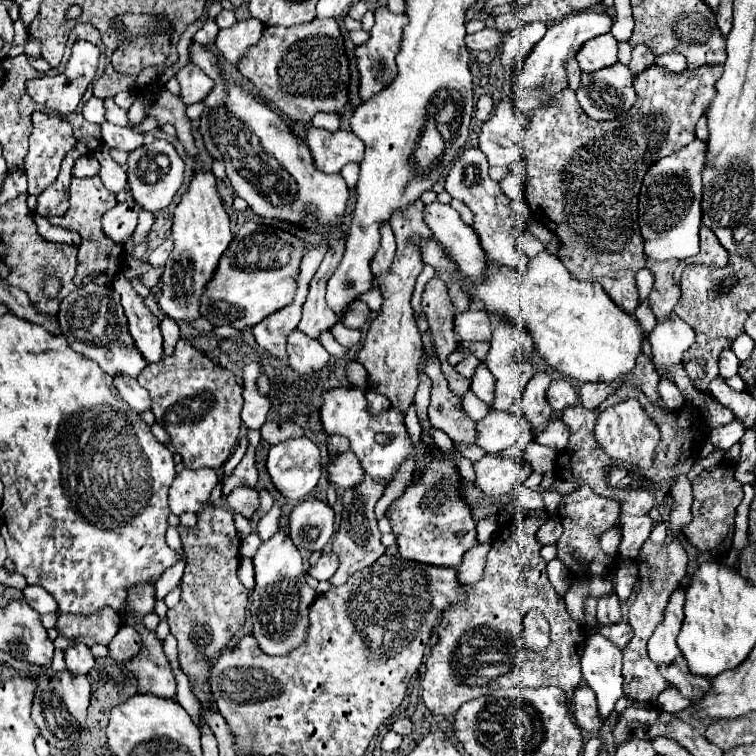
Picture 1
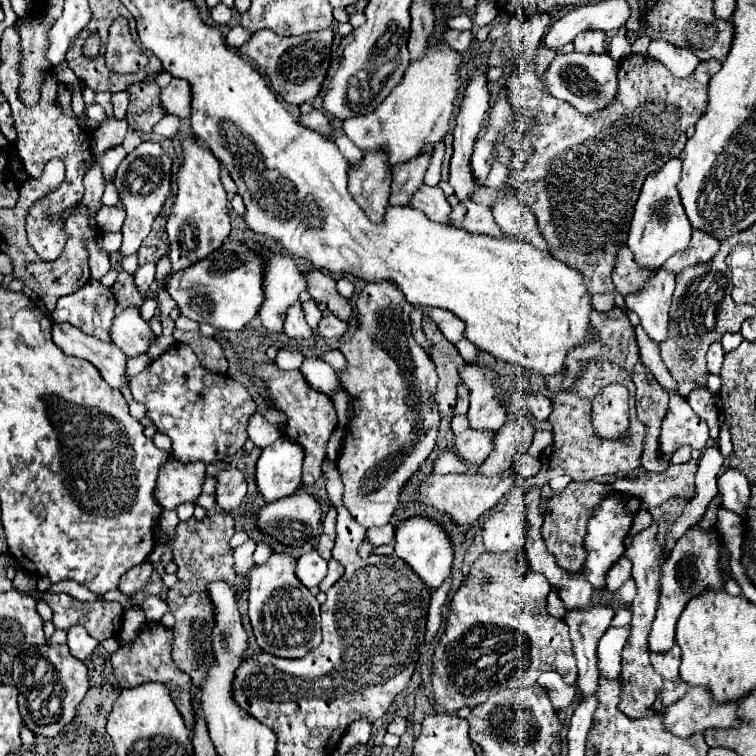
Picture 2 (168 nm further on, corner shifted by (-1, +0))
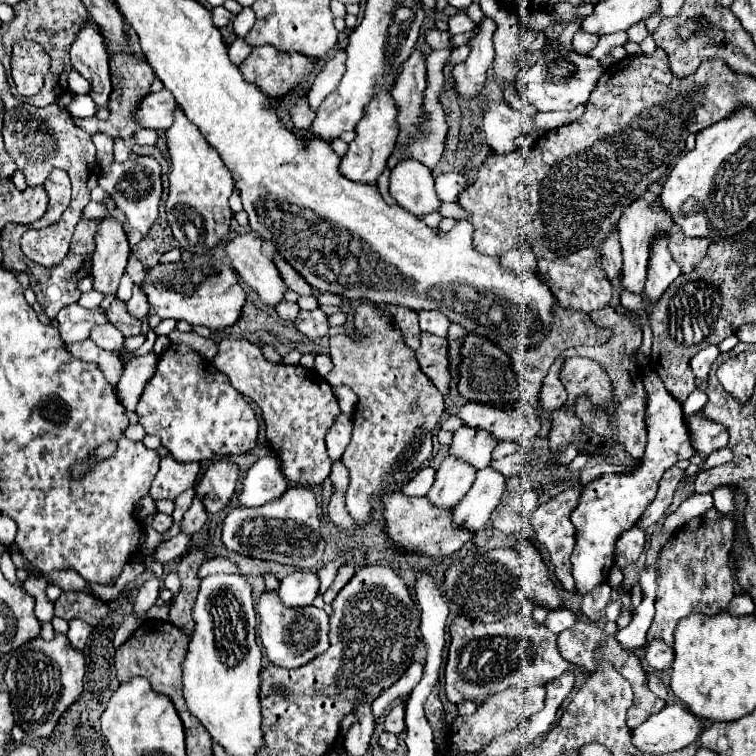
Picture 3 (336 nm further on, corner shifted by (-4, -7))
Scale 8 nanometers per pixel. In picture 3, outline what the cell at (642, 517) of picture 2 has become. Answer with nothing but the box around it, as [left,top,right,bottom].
[614,526,646,568]

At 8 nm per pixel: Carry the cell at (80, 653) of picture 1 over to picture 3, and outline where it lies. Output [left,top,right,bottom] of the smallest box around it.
[66,620,92,652]

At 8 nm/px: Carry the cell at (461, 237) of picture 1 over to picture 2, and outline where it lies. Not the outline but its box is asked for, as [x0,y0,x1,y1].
[411,185,451,223]

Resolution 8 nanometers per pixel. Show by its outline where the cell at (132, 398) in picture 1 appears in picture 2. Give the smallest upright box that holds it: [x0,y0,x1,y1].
[53,323,127,389]

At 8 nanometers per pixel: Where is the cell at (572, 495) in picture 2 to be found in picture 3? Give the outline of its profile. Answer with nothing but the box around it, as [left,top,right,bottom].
[530,486,582,592]

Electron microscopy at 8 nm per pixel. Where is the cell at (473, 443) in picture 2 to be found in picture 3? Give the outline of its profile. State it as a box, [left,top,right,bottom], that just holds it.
[428,456,476,508]

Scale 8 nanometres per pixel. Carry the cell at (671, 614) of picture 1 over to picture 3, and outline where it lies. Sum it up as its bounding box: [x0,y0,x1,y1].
[648,510,734,646]

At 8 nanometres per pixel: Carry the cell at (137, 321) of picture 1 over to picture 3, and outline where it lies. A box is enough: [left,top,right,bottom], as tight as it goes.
[90,324,128,356]

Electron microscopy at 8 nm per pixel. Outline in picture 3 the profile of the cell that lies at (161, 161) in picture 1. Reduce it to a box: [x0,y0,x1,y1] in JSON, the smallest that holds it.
[98,156,162,238]

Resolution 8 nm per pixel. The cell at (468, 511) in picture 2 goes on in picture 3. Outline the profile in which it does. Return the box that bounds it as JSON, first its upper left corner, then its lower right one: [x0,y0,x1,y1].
[382,492,470,556]

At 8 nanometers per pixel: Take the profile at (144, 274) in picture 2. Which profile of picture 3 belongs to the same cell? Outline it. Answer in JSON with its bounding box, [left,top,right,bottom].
[128,284,150,318]

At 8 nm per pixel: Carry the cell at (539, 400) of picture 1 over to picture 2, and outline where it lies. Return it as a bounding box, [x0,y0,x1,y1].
[479,417,533,475]

